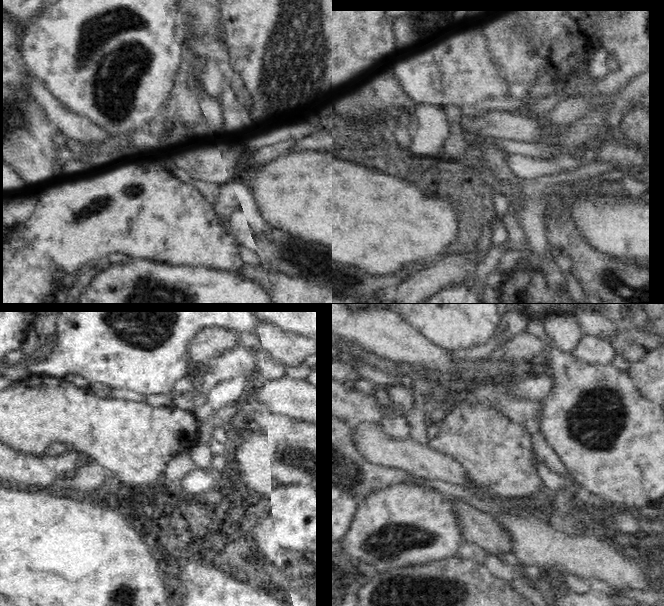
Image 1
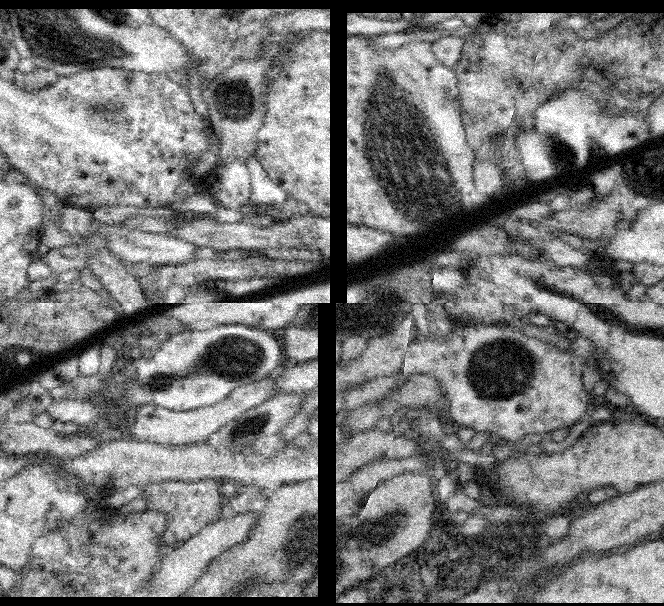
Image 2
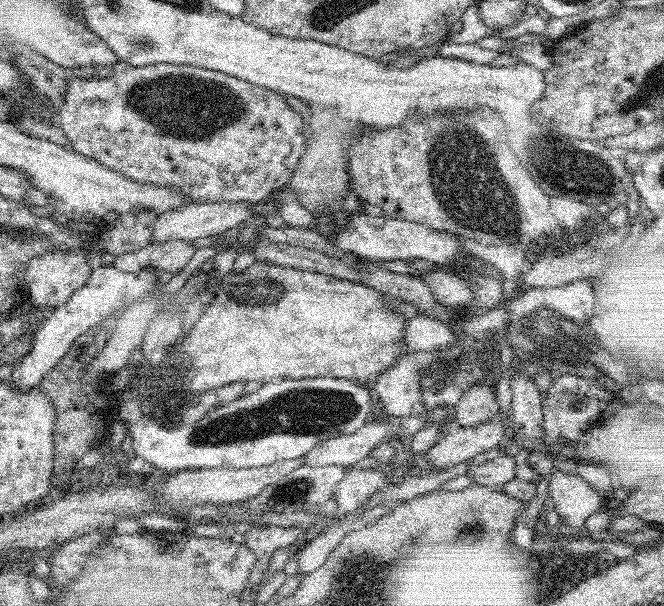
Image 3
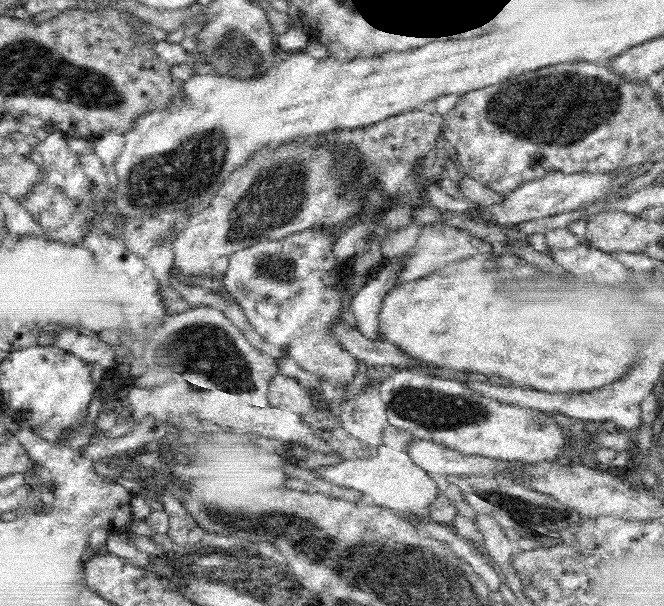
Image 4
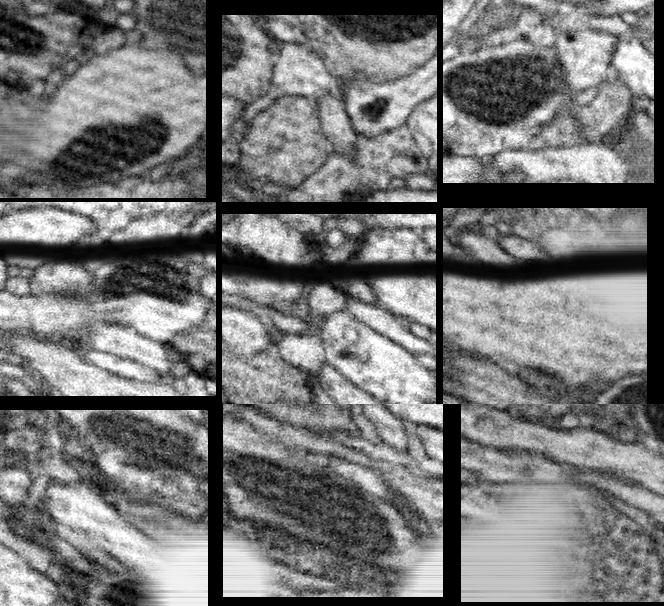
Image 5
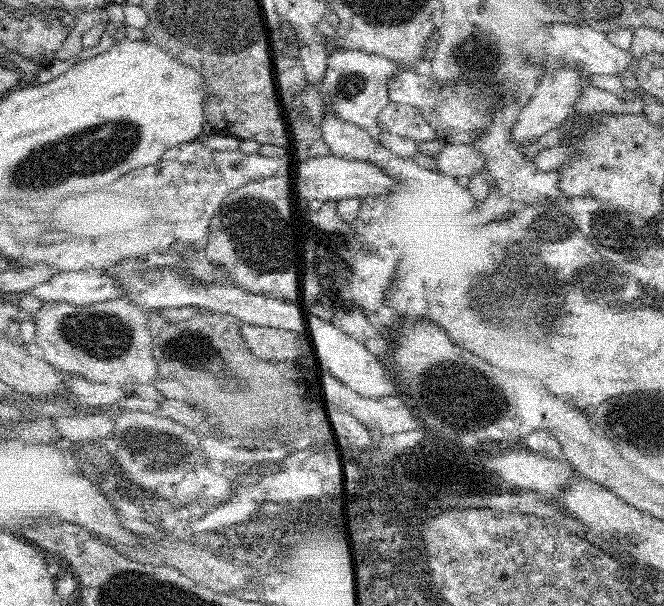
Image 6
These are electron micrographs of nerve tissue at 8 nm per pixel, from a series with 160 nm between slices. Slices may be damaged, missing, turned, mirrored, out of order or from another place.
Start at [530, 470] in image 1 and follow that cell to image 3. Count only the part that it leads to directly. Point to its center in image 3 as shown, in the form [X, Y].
[263, 542]

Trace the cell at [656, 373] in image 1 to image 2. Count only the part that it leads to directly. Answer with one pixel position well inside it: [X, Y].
[20, 439]

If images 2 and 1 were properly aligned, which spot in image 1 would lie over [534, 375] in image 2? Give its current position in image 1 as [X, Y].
[109, 323]

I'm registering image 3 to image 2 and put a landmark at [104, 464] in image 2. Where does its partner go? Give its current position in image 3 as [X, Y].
[174, 506]

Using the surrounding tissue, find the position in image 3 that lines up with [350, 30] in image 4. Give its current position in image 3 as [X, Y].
[397, 32]

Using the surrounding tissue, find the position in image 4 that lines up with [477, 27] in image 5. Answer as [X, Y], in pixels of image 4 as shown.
[512, 57]

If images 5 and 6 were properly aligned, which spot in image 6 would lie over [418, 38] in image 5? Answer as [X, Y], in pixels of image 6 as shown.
[411, 8]

